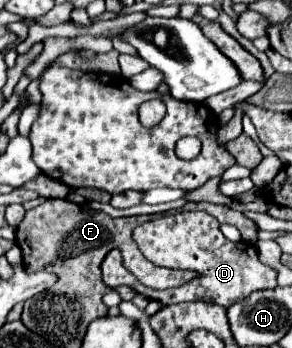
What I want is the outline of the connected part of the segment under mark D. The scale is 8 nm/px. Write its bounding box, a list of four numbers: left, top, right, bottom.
[102,211,276,307]

